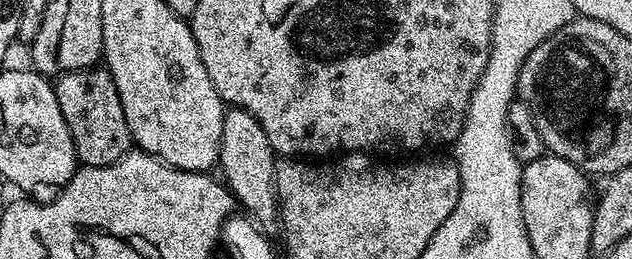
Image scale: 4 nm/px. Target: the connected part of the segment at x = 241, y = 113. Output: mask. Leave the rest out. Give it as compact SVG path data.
M229 107L223 117L223 133L221 134L221 158L219 171L222 171L223 182L229 188L230 195L238 204L245 206L244 214L265 233L281 231L281 209L277 198L277 181L275 178L275 152L271 141L267 141L267 133L263 133L263 125L251 117L251 113L242 107Z

